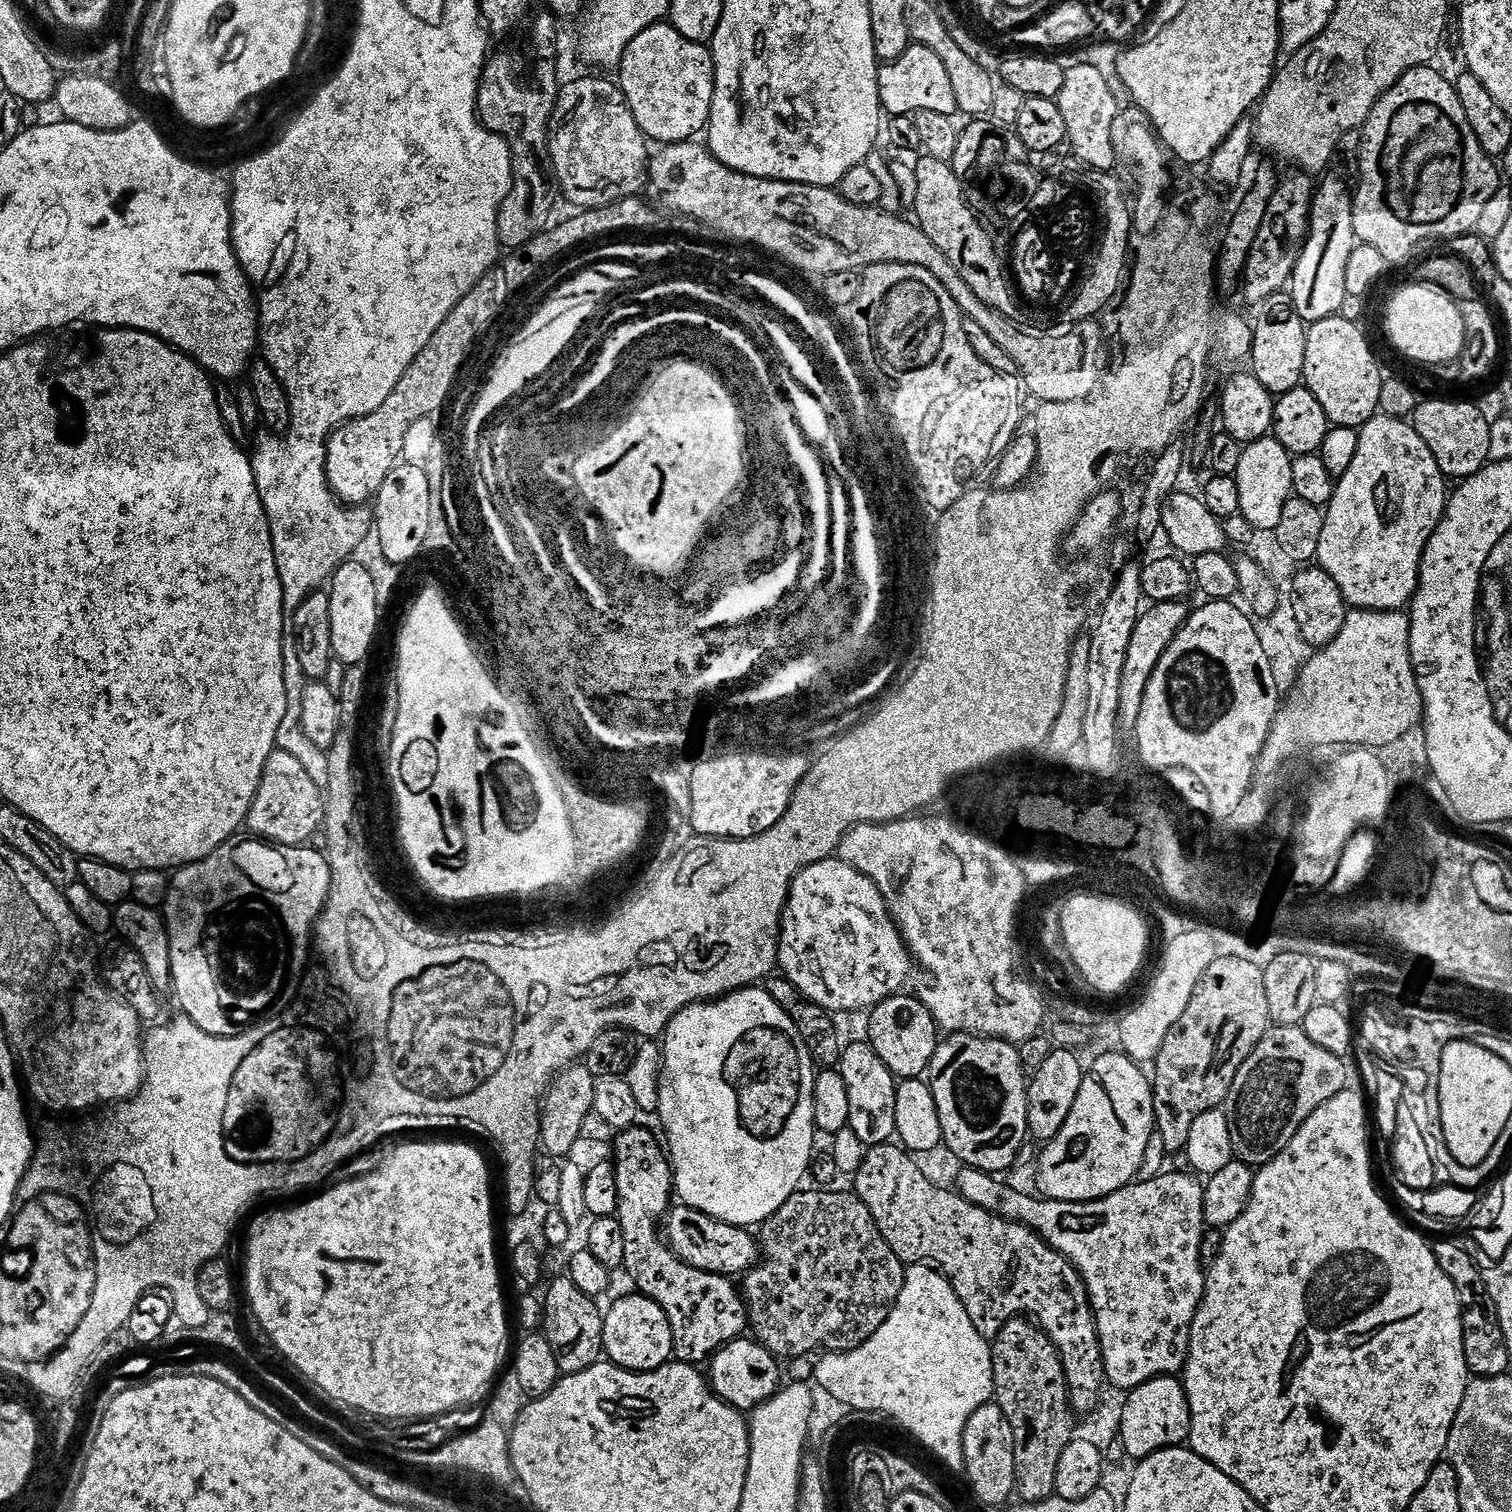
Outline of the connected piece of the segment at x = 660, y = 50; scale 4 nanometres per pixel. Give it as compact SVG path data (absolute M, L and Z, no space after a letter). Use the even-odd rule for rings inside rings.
M661 22L642 30L630 46L626 46L624 57L618 65L620 71L619 95L634 114L645 137L657 145L682 144L693 139L695 132L703 133L708 123L712 105L712 53L705 45L682 38L671 23Z

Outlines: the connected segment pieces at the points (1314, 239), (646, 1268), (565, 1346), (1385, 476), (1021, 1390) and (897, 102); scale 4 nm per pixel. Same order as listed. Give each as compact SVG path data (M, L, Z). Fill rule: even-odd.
M1325 175L1324 181L1320 184L1320 189L1315 189L1312 198L1312 214L1308 217L1308 239L1304 241L1304 249L1300 252L1300 257L1296 262L1296 267L1292 270L1290 281L1290 303L1292 309L1298 314L1298 318L1304 320L1305 325L1318 323L1320 319L1330 319L1331 316L1339 313L1346 295L1346 266L1350 259L1350 254L1358 245L1356 231L1352 226L1352 198L1353 193L1336 176Z
M633 1126L625 1128L619 1133L620 1136L616 1140L616 1160L614 1159L614 1171L616 1174L616 1216L620 1221L620 1229L624 1235L624 1263L622 1265L623 1271L628 1271L630 1275L636 1279L636 1284L641 1293L647 1296L649 1300L653 1300L656 1305L662 1309L666 1314L666 1318L670 1322L670 1330L672 1331L672 1350L677 1361L690 1364L693 1366L700 1366L711 1357L713 1352L719 1348L730 1343L731 1340L741 1339L743 1328L746 1328L746 1305L742 1299L741 1293L738 1291L731 1279L727 1276L716 1276L714 1273L700 1272L698 1269L692 1269L688 1265L681 1263L671 1254L666 1254L665 1249L662 1247L661 1241L658 1239L658 1225L668 1216L670 1206L668 1203L674 1200L674 1181L672 1178L672 1165L669 1157L666 1155L665 1149L656 1141L656 1136L652 1132L647 1132L646 1129L640 1128L641 1126Z
M567 1278L554 1281L549 1286L548 1293L542 1297L542 1335L550 1344L560 1374L578 1374L601 1359L604 1346L604 1318L601 1309L596 1309L596 1304L597 1301L593 1297L582 1294L572 1280Z
M1377 414L1365 422L1359 434L1354 462L1350 462L1350 470L1335 481L1332 500L1326 506L1316 560L1337 584L1346 605L1366 612L1395 612L1416 595L1416 587L1420 584L1420 559L1448 503L1449 493L1444 492L1446 477L1440 473L1426 442L1414 434L1411 423Z
M1024 1318L1008 1321L990 1344L992 1366L990 1375L994 1389L994 1404L1004 1416L1009 1432L1011 1447L1016 1463L1015 1495L1025 1504L1040 1504L1049 1499L1056 1489L1056 1466L1062 1458L1062 1450L1074 1439L1074 1424L1068 1421L1069 1409L1066 1407L1066 1396L1060 1393L1062 1386L1061 1359L1052 1341L1040 1331L1035 1324Z
M910 46L896 60L889 60L883 65L881 72L874 76L874 92L880 95L880 104L892 118L908 118L912 112L930 110L935 114L955 117L955 92L951 86L950 76L946 72L938 56L928 48Z

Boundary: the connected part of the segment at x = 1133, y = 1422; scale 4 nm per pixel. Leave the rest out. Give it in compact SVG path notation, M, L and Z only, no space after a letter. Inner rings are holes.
M1159 1376L1127 1393L1124 1409L1121 1412L1118 1444L1124 1447L1126 1455L1133 1456L1133 1461L1139 1462L1150 1454L1161 1452L1164 1448L1183 1445L1188 1436L1189 1423L1188 1399L1184 1396L1183 1383L1176 1376Z

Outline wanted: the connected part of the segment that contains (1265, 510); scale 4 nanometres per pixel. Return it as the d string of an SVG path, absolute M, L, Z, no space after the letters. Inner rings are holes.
M1274 438L1255 440L1240 453L1236 467L1235 481L1237 486L1239 515L1257 533L1275 533L1278 518L1292 496L1292 461L1293 457Z

